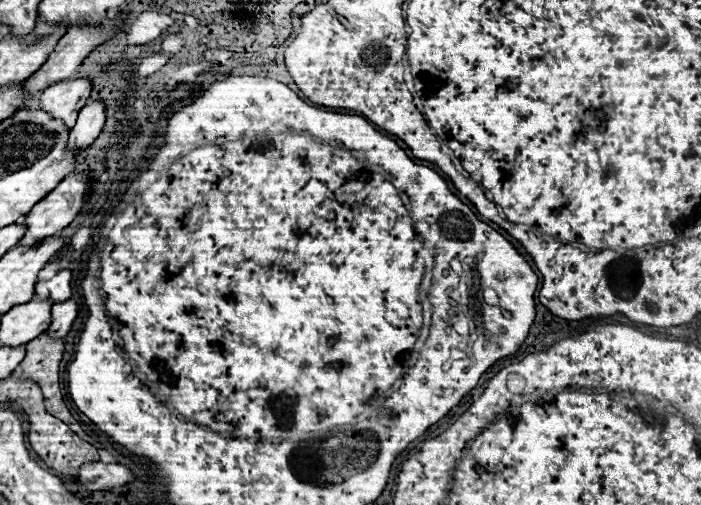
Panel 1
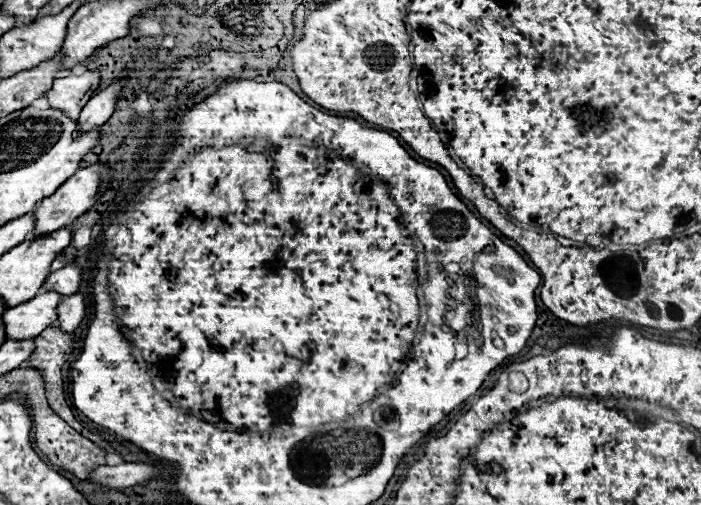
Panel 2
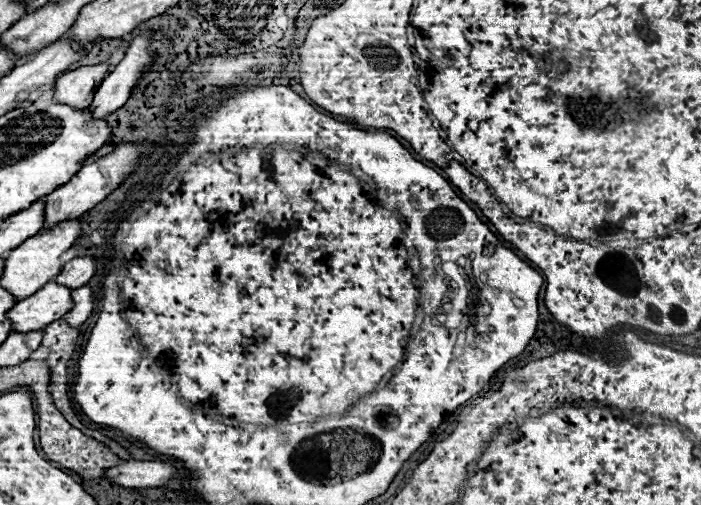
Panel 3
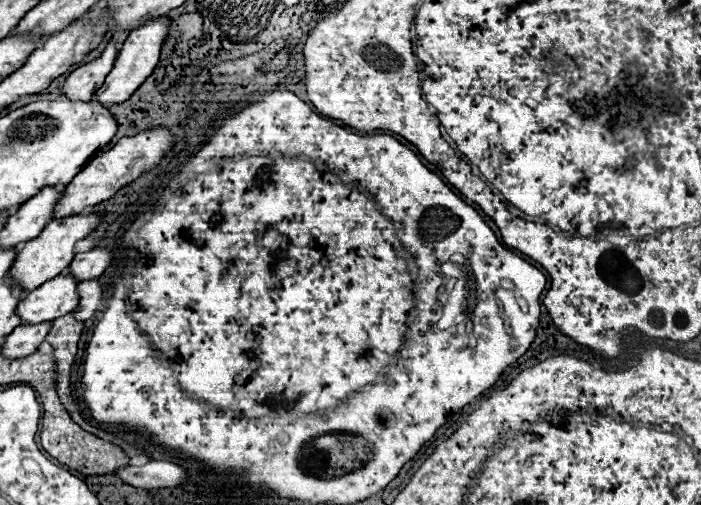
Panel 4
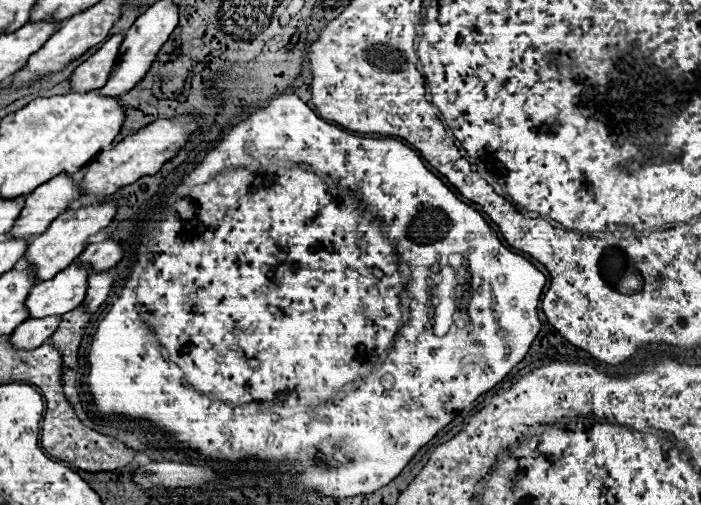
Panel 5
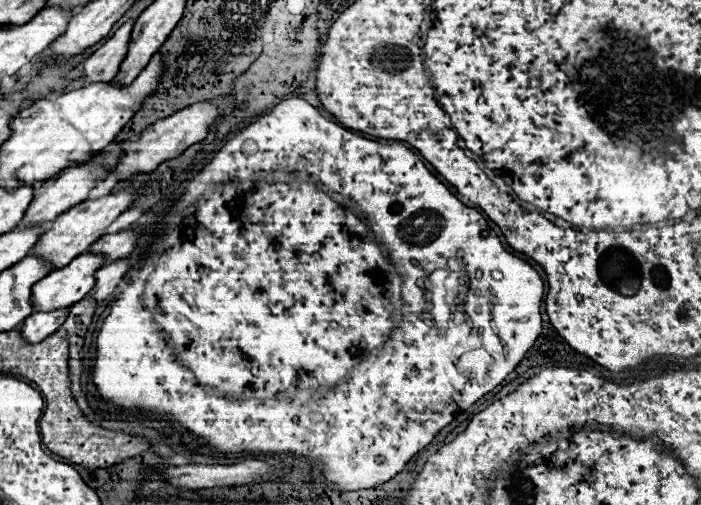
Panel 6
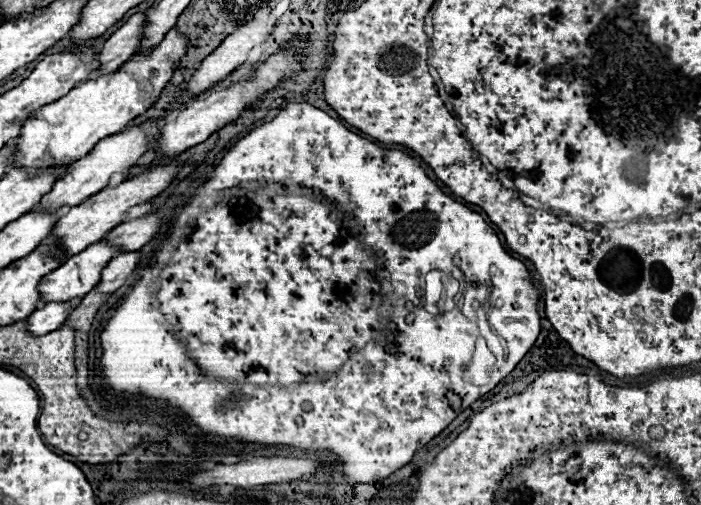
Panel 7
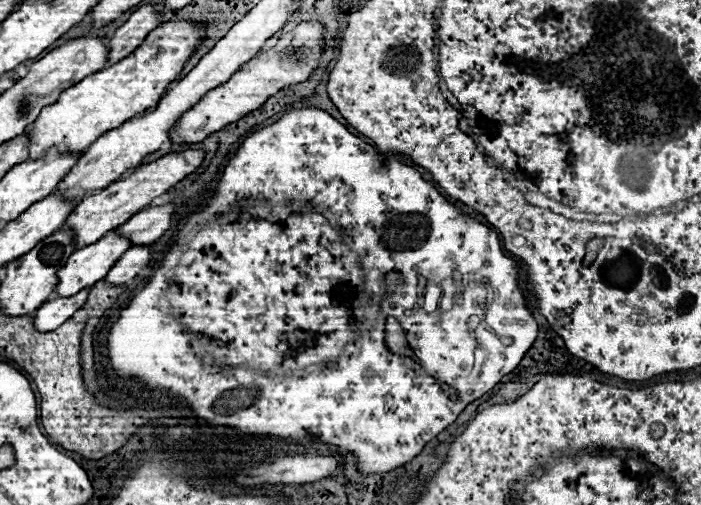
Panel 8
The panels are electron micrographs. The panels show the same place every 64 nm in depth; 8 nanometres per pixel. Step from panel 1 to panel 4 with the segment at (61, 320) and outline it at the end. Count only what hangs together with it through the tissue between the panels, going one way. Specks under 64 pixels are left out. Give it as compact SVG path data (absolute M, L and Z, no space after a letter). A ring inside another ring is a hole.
M94 278L94 280L84 280L84 282L78 284L78 292L80 292L80 304L78 304L78 308L74 310L74 316L76 316L78 320L88 320L88 318L96 312L98 304L100 304L100 300L102 300L104 282L98 280L98 278Z

